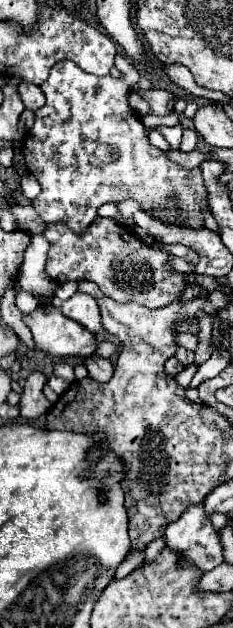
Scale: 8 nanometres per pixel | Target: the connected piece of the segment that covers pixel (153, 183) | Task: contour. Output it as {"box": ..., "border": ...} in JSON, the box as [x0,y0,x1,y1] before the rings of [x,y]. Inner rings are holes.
{"box":[23,53,209,235],"border":[[[119,53],[115,56],[115,67],[123,73],[123,79],[113,79],[109,75],[97,77],[97,75],[85,73],[71,61],[61,61],[61,63],[55,63],[55,67],[51,67],[49,79],[41,85],[47,103],[39,111],[35,111],[35,125],[31,127],[23,143],[27,169],[41,183],[41,193],[33,201],[35,211],[41,215],[45,223],[63,221],[79,235],[91,225],[91,221],[97,217],[97,209],[103,203],[131,197],[139,201],[139,207],[147,215],[151,215],[153,219],[159,219],[153,215],[153,211],[171,209],[173,205],[171,199],[175,199],[177,203],[173,207],[183,211],[179,213],[179,223],[183,223],[189,229],[203,229],[205,227],[203,209],[209,209],[209,205],[207,205],[207,189],[203,185],[201,169],[199,167],[185,169],[173,163],[161,149],[149,143],[147,129],[143,127],[139,115],[129,107],[127,99],[129,89],[139,81],[140,73],[127,57]],[[79,175],[87,175],[87,183],[81,181]]]}

